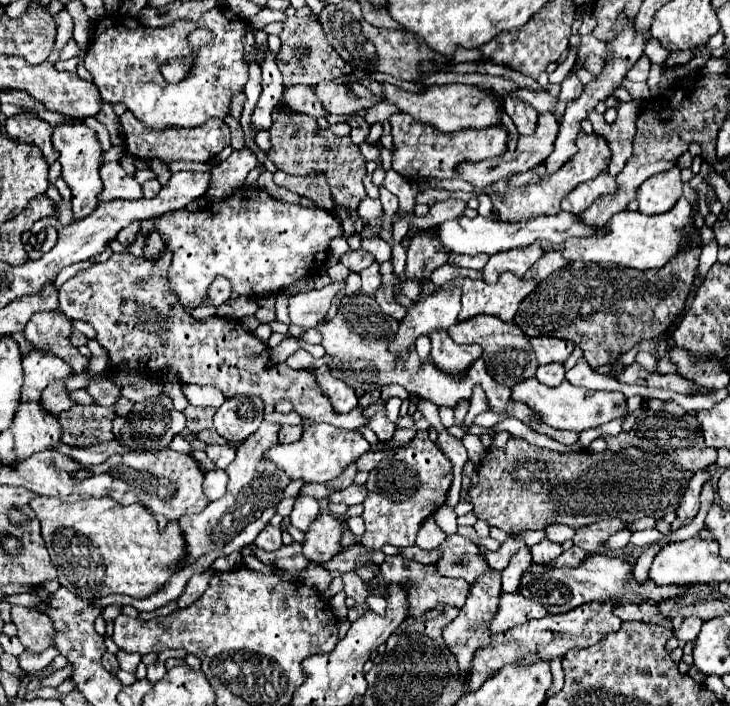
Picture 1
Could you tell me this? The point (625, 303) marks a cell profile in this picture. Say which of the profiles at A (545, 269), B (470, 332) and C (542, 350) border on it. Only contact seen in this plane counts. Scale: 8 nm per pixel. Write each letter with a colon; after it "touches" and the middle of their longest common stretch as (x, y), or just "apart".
A: touches (552, 272)
B: touches (520, 329)
C: touches (554, 337)

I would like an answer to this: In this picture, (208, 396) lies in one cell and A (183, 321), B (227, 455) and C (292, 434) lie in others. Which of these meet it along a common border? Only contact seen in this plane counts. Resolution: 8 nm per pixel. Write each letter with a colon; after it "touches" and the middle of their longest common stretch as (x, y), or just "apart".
A: touches (207, 385)
B: apart
C: apart

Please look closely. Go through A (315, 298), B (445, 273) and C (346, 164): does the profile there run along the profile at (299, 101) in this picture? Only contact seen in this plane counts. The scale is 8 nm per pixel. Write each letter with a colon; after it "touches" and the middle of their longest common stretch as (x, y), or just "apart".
A: apart
B: apart
C: touches (295, 114)

